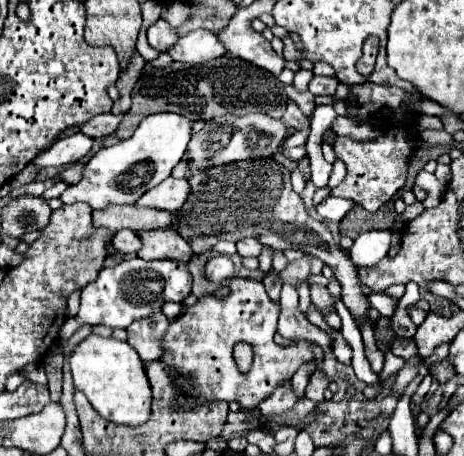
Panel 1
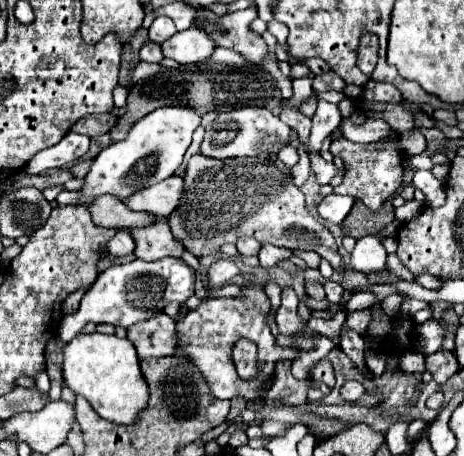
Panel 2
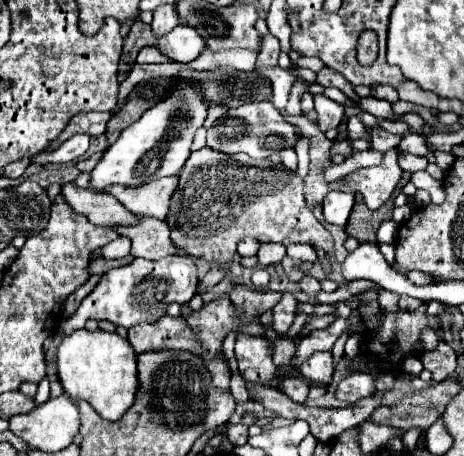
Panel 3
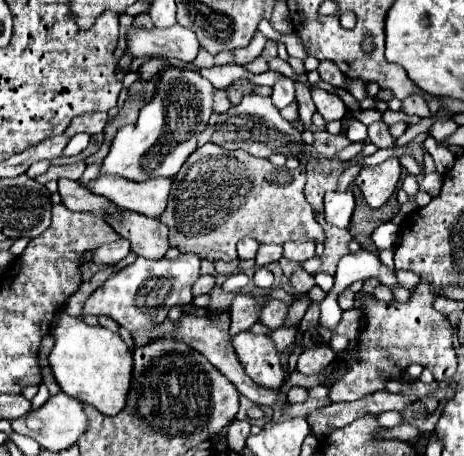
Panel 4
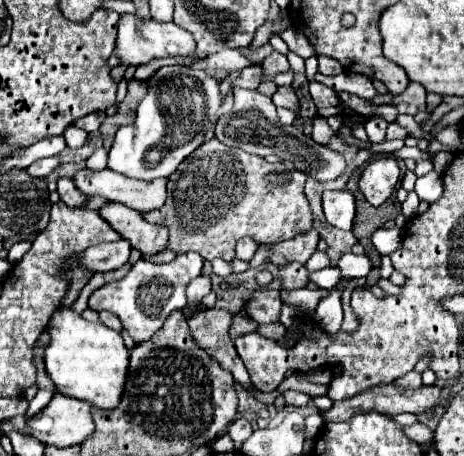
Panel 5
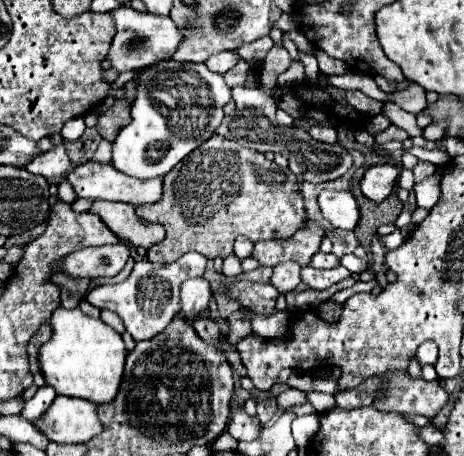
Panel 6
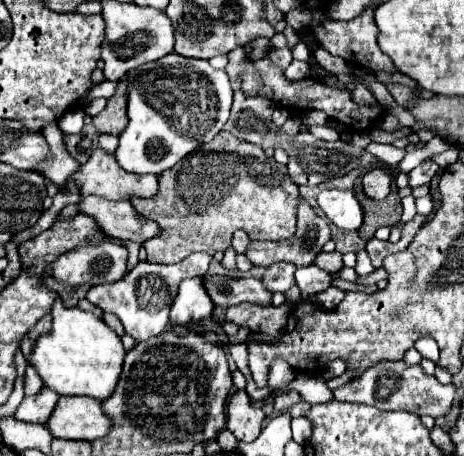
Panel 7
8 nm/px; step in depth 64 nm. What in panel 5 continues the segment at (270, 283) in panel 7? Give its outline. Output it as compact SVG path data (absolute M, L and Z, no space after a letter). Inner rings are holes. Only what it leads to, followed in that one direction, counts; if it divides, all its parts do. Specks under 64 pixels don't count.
M290 262L286 266L280 268L278 278L282 282L282 290L296 290L296 288L304 288L308 284L308 270L302 264Z

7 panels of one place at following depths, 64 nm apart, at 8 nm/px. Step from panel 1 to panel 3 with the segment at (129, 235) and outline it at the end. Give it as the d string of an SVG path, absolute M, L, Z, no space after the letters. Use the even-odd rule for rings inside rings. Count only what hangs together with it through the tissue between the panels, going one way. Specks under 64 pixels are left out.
M120 236L120 238L112 240L110 244L106 244L106 246L102 248L100 254L102 254L102 258L108 258L108 260L124 258L124 256L130 254L130 240L124 238L124 236Z

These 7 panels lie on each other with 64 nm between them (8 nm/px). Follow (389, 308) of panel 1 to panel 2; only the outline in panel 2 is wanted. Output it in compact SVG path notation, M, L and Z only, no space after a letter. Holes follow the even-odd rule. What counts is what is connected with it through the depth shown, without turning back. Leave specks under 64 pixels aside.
M354 292L352 298L346 302L346 308L352 310L366 310L372 304L380 304L380 300L372 292Z

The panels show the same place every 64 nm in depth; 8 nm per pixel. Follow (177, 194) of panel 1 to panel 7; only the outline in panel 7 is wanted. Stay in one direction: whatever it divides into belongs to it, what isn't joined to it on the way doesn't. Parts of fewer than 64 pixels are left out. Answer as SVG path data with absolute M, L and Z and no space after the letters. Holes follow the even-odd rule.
M100 146L94 148L88 162L72 174L76 180L80 194L96 194L110 200L118 198L132 198L142 196L150 198L158 192L158 178L152 174L136 176L134 172L124 172L120 164L116 164L116 156L102 150Z

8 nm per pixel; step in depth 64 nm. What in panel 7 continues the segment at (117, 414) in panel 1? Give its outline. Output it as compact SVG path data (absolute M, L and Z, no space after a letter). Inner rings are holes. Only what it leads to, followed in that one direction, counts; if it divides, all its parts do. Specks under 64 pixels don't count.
M56 302L52 306L52 316L52 330L36 340L28 362L44 384L60 396L92 396L96 400L106 400L114 392L122 372L126 350L120 338L100 318L80 308L64 308Z

